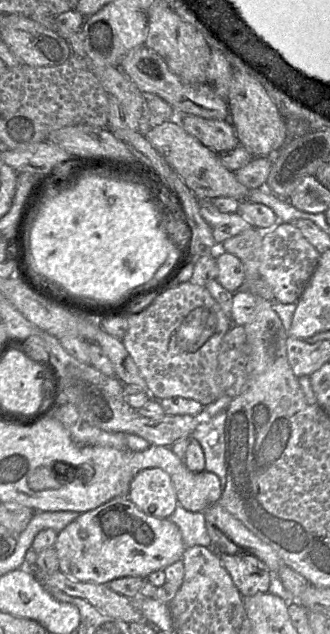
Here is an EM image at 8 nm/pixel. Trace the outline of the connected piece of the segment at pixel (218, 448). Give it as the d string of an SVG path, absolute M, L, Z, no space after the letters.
M222 410L210 419L201 421L191 434L201 445L205 455L205 471L220 478L222 493L226 486L225 469L225 421L227 410Z

